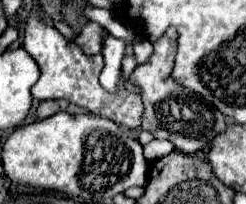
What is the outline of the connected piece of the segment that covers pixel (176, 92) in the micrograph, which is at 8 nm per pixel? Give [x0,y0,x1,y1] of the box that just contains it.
[130,28,226,154]

